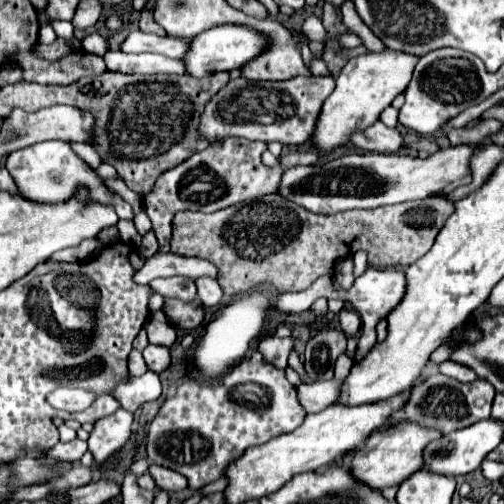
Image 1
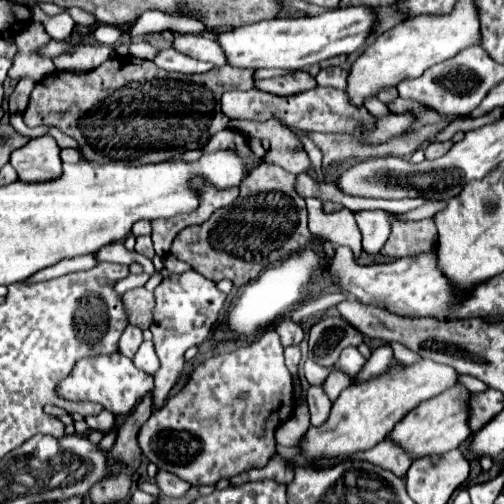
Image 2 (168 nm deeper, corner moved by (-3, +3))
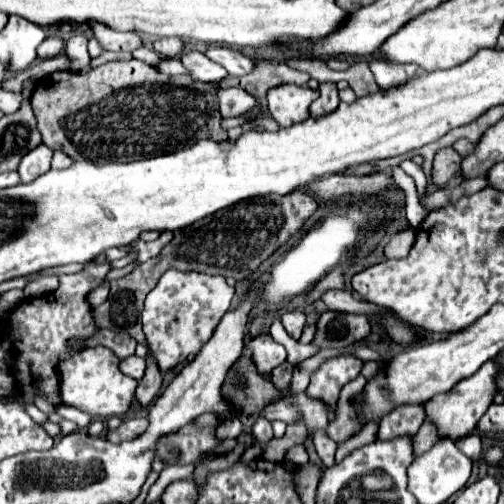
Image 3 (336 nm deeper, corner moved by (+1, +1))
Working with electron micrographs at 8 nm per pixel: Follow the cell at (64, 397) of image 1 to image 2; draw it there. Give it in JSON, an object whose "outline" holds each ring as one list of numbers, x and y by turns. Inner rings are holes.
{"outline":[[116,352,112,356,92,356,88,360,80,360,80,364,76,364,72,376,68,376,66,380,62,380,56,386,56,394,70,402,100,402,106,410,110,410,118,416,126,416,134,410,134,406,146,394,152,392,152,388,154,388,152,376,146,374,144,370,136,368,130,358]]}

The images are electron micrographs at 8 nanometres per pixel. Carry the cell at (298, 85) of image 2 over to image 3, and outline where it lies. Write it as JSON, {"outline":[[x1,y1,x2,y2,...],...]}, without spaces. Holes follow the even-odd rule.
{"outline":[[296,84,278,86,268,92,268,112,278,122,278,126,292,126,310,116,310,104,316,98,318,98,318,90,310,90,308,86,296,86]]}

